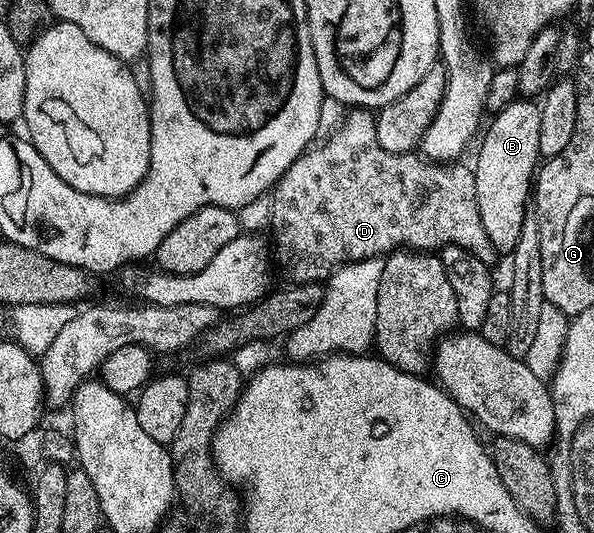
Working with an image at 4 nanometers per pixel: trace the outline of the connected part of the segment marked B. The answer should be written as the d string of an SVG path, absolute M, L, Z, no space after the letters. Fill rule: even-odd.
M518 99L500 109L492 118L489 130L488 125L484 130L485 138L484 133L480 138L477 165L472 166L479 219L483 219L483 231L487 231L487 239L491 239L501 255L512 254L531 205L535 174L542 160L539 151L540 118L541 106L533 99Z

